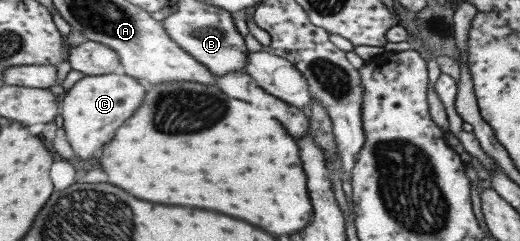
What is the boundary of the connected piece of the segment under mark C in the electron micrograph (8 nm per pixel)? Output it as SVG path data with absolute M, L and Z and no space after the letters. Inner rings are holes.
M108 73L86 75L68 89L61 102L62 128L73 153L79 159L89 159L105 141L109 141L115 129L137 109L145 89L133 76Z

